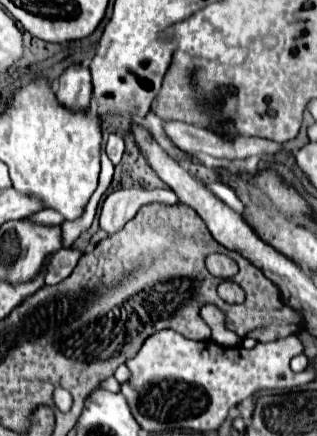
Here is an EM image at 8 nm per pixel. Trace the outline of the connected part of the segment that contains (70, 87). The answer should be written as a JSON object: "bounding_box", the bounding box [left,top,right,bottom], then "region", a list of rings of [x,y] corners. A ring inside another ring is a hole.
{"bounding_box":[56,64,92,110],"region":[[[76,64],[66,68],[60,78],[60,88],[56,92],[58,100],[72,108],[72,110],[86,110],[90,104],[90,96],[92,96],[92,86],[90,86],[90,70]]]}

